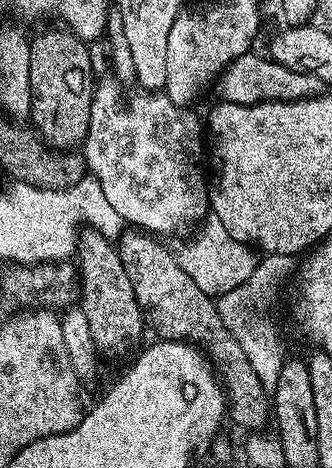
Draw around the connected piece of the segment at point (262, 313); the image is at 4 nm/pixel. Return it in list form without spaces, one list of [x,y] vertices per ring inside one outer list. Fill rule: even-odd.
[[[289,254],[263,255],[246,282],[241,282],[232,292],[217,295],[216,305],[220,312],[220,320],[224,320],[224,328],[236,336],[236,344],[244,348],[244,356],[248,356],[248,364],[256,371],[256,377],[268,392],[276,388],[284,361],[282,354],[282,338],[278,335],[278,326],[269,318],[270,309],[274,306],[274,297],[278,294],[280,281],[287,278],[295,269],[295,259]]]

